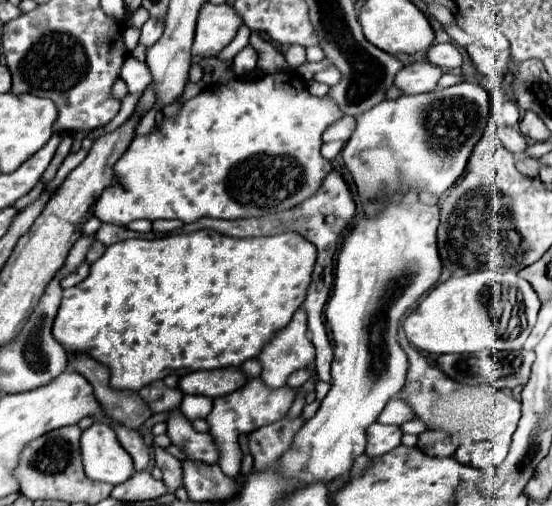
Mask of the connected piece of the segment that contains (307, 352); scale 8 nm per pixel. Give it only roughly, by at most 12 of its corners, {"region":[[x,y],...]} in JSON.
{"region":[[306,313],[262,349],[260,379],[270,389],[310,367],[314,345]]}

